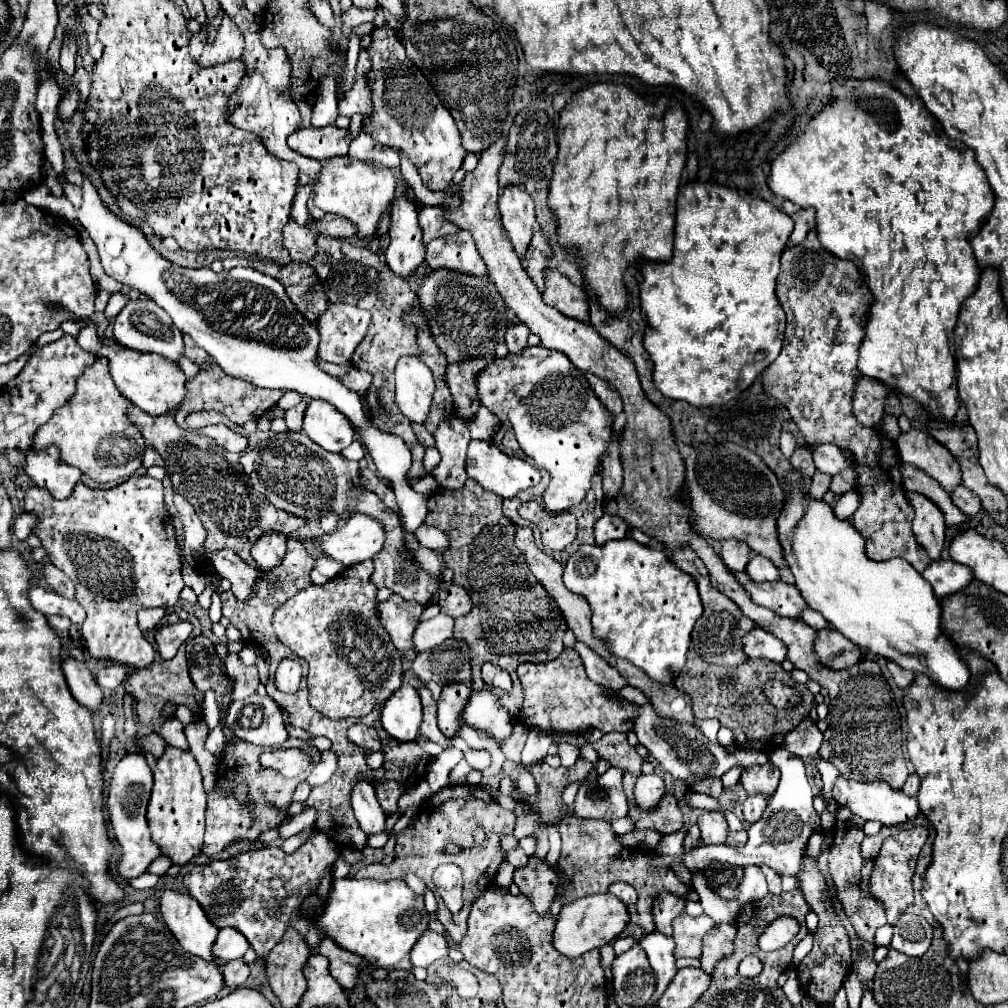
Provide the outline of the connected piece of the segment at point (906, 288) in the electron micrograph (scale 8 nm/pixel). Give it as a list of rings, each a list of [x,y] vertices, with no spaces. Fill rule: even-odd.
[[[864,77],[858,87],[846,87],[846,85],[834,85],[830,93],[830,101],[822,107],[822,111],[810,119],[806,129],[798,135],[796,141],[792,141],[772,163],[770,163],[770,175],[768,175],[768,187],[772,193],[780,195],[782,199],[788,199],[792,203],[798,203],[800,207],[816,209],[816,233],[820,243],[834,253],[836,257],[850,259],[858,263],[858,269],[868,283],[868,287],[874,291],[874,305],[870,307],[870,317],[866,323],[866,337],[860,345],[860,359],[858,359],[858,371],[870,379],[878,379],[884,385],[892,385],[894,389],[910,395],[918,403],[922,403],[932,415],[942,417],[950,421],[958,411],[958,391],[956,391],[956,365],[954,355],[950,351],[950,331],[956,325],[956,317],[960,311],[962,301],[974,293],[980,271],[978,263],[972,251],[972,237],[982,227],[986,215],[994,207],[994,191],[986,179],[986,173],[976,161],[976,155],[970,147],[956,145],[950,137],[944,135],[944,129],[940,127],[940,121],[924,107],[922,101],[914,101],[912,97],[902,95],[898,89],[888,85],[884,79]]]

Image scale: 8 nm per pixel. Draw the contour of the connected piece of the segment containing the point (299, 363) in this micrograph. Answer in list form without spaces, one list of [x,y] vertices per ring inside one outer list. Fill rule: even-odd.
[[[82,173],[82,207],[78,209],[76,217],[82,223],[82,227],[88,231],[90,239],[96,243],[100,261],[104,271],[116,279],[118,283],[130,285],[132,289],[148,295],[156,305],[160,305],[174,321],[174,325],[184,333],[190,335],[192,341],[202,347],[224,373],[236,375],[256,387],[266,389],[282,389],[282,391],[298,391],[312,399],[324,399],[332,403],[340,413],[344,413],[354,427],[358,427],[364,445],[368,447],[368,453],[380,471],[382,477],[386,477],[392,483],[392,489],[396,493],[396,501],[402,515],[402,527],[408,531],[416,531],[428,513],[428,497],[422,493],[416,493],[412,485],[408,483],[408,469],[412,465],[410,449],[404,445],[400,437],[382,433],[380,429],[372,427],[368,419],[366,403],[360,395],[346,389],[340,379],[330,377],[316,365],[316,347],[320,342],[318,329],[314,324],[300,325],[300,334],[305,335],[306,342],[302,347],[272,347],[270,343],[264,343],[260,337],[252,335],[254,339],[246,339],[242,333],[248,333],[248,329],[254,323],[270,325],[270,317],[278,313],[286,313],[286,307],[292,305],[288,295],[284,293],[284,287],[252,269],[252,267],[234,267],[230,271],[214,273],[212,269],[186,269],[180,265],[170,263],[164,259],[146,239],[146,235],[126,223],[124,219],[116,217],[98,195],[98,189],[92,185],[90,177]]]

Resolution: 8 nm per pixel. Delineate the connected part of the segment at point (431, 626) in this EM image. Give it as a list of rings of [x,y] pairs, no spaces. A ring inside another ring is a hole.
[[[440,613],[434,619],[422,621],[414,633],[414,643],[416,643],[416,653],[424,653],[430,651],[432,647],[436,647],[438,643],[444,643],[446,639],[452,637],[452,627],[454,627],[454,619]]]

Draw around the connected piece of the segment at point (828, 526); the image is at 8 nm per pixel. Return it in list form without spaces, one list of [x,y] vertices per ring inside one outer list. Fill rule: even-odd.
[[[790,485],[784,505],[778,513],[778,539],[784,559],[794,575],[794,585],[800,591],[806,605],[818,611],[836,631],[840,631],[852,643],[882,655],[904,669],[928,675],[936,685],[944,689],[962,689],[968,683],[968,667],[956,653],[952,641],[940,631],[940,605],[930,583],[904,559],[890,559],[884,563],[872,561],[864,553],[864,537],[850,521],[842,521],[834,515],[826,501],[812,499]]]

